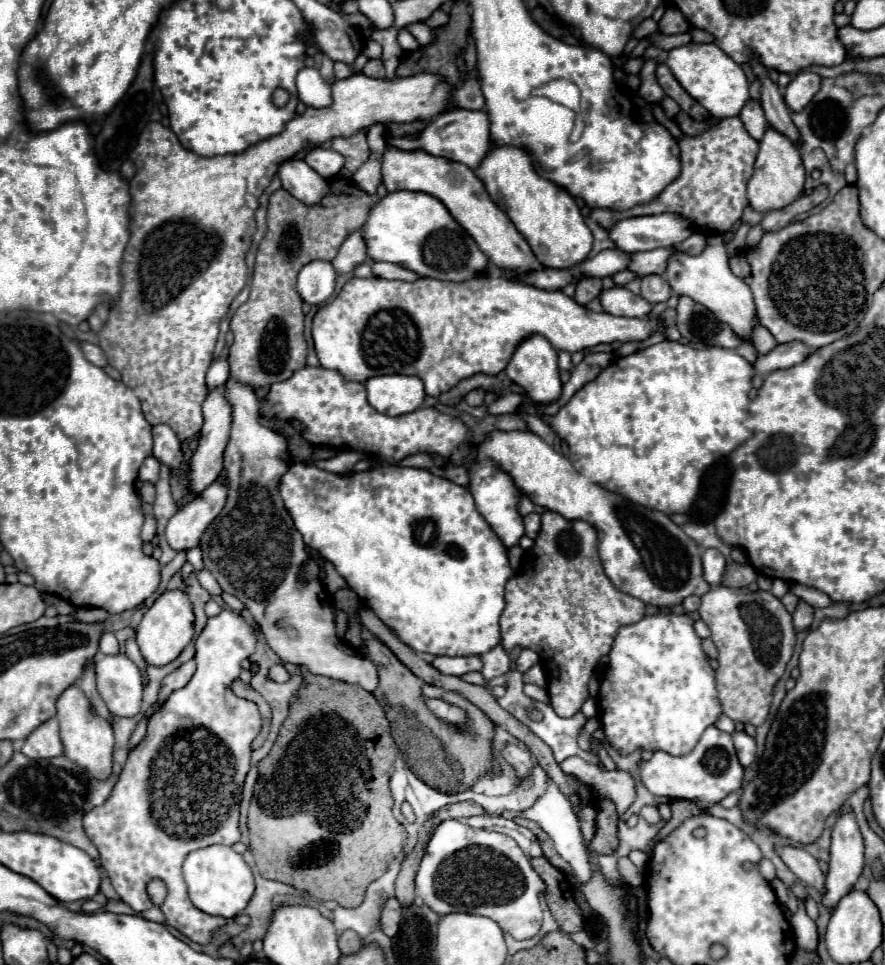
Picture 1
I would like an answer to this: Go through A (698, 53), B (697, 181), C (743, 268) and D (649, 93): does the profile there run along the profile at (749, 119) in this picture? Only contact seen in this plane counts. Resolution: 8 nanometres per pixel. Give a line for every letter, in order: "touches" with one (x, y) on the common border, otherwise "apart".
A: touches (743, 106)
B: touches (747, 130)
C: apart
D: apart

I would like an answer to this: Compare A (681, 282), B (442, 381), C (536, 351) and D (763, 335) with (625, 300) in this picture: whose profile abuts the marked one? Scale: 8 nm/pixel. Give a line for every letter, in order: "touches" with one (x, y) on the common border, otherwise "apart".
A: apart
B: touches (625, 316)
C: apart
D: apart

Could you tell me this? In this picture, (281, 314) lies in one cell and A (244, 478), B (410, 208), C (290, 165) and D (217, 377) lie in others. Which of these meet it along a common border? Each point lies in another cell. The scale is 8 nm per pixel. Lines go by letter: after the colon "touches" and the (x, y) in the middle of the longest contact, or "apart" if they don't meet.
A: touches (241, 383)
B: touches (366, 216)
C: touches (304, 202)
D: touches (228, 362)

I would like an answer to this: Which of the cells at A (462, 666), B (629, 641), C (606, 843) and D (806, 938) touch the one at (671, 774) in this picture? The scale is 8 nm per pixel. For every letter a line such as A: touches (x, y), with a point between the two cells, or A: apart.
A: apart
B: touches (685, 753)
C: apart
D: apart

